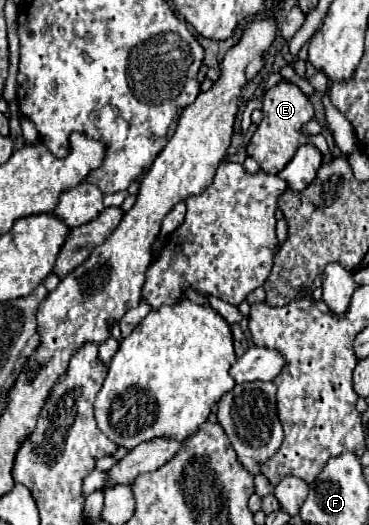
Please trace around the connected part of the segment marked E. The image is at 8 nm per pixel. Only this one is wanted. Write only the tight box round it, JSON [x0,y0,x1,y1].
[247,82,329,174]

